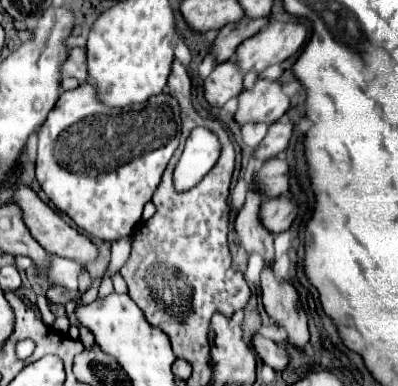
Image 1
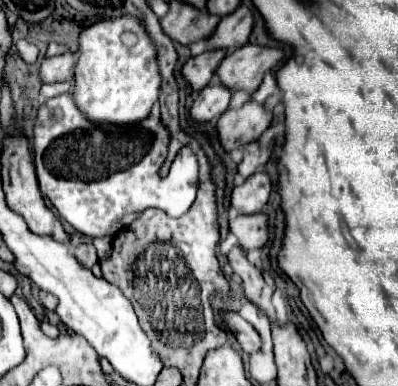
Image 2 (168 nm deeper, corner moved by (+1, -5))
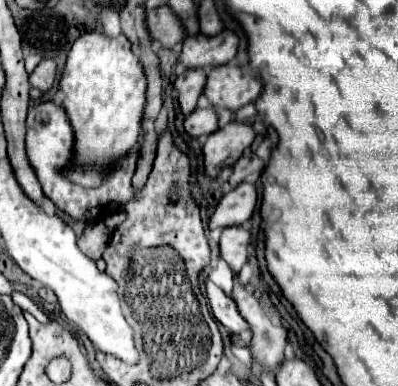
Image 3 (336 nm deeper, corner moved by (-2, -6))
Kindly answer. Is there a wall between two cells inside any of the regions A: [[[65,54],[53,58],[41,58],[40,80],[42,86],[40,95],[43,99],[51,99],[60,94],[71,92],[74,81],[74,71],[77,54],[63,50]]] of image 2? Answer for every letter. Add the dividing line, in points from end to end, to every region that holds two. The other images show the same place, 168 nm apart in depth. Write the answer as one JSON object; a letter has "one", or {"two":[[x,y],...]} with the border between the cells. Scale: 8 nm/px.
{"A":{"two":[[71,82],[56,82],[42,83]]}}

